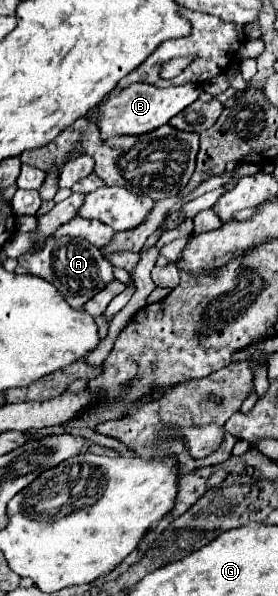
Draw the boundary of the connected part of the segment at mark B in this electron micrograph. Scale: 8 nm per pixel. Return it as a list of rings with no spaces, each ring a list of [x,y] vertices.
[[[136,83],[120,93],[110,93],[108,101],[102,107],[102,119],[100,119],[100,137],[102,141],[110,137],[122,137],[122,135],[140,135],[150,133],[152,129],[158,129],[166,125],[174,115],[178,115],[182,109],[186,109],[190,103],[194,103],[200,95],[200,89],[196,85],[180,85],[180,87],[154,87],[146,83]]]

